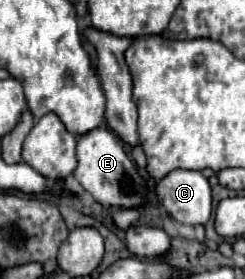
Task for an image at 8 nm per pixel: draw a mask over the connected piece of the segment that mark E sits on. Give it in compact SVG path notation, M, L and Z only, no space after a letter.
M99 127L91 133L85 133L77 141L77 169L75 179L83 185L85 191L93 195L97 203L103 207L117 207L117 209L143 209L147 205L147 181L139 175L137 165L131 161L125 147L117 141L117 137L107 129Z

